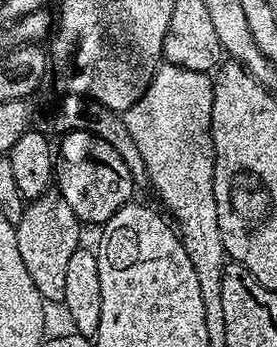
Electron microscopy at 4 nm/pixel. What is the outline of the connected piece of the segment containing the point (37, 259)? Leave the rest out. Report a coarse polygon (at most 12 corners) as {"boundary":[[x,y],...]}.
{"boundary":[[59,194],[26,203],[23,266],[46,302],[64,301],[83,225]]}

